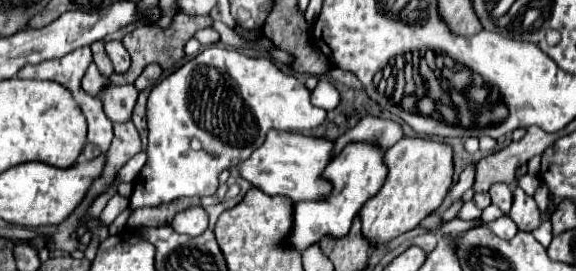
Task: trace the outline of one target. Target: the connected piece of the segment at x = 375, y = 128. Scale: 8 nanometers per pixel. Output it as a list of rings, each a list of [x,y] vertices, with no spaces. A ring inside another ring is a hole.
[[[363,116],[359,120],[359,124],[351,130],[347,130],[341,138],[337,138],[335,142],[335,154],[339,154],[339,150],[347,144],[347,142],[355,142],[355,140],[365,140],[365,142],[379,142],[379,146],[383,146],[383,150],[391,148],[395,142],[399,142],[403,138],[403,128],[401,124],[387,120],[387,118],[377,118],[377,116]]]

